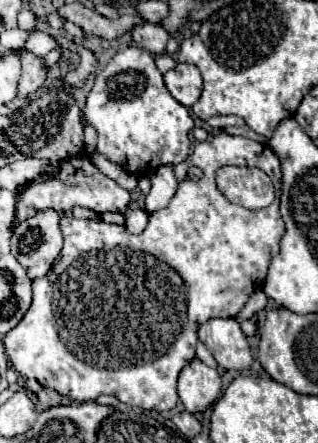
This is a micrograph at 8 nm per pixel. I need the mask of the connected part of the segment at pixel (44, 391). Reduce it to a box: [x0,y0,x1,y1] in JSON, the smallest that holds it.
[37,387,72,412]

